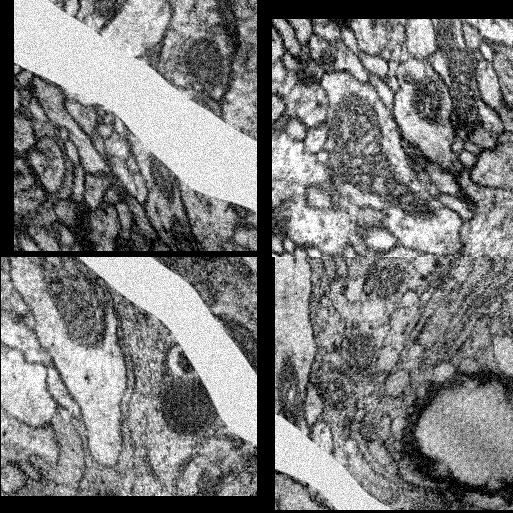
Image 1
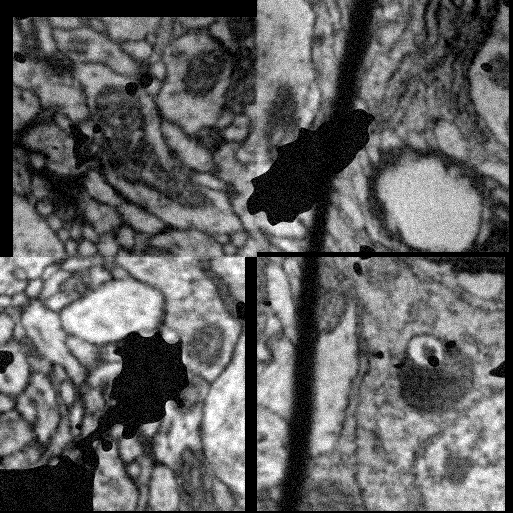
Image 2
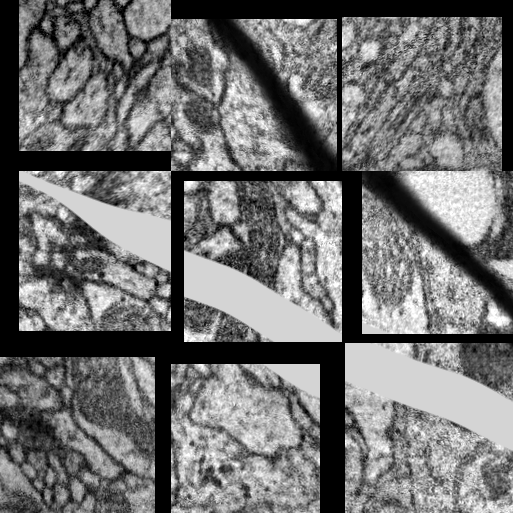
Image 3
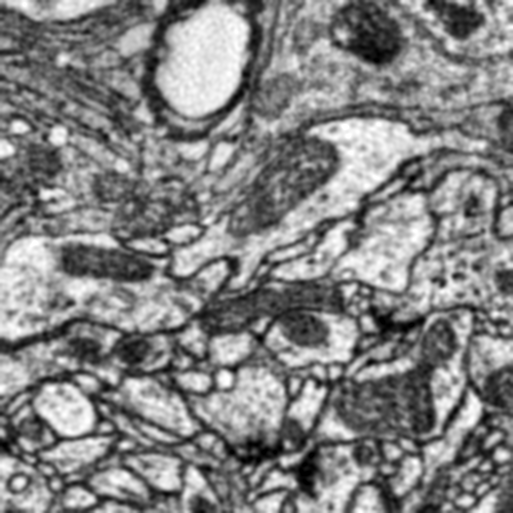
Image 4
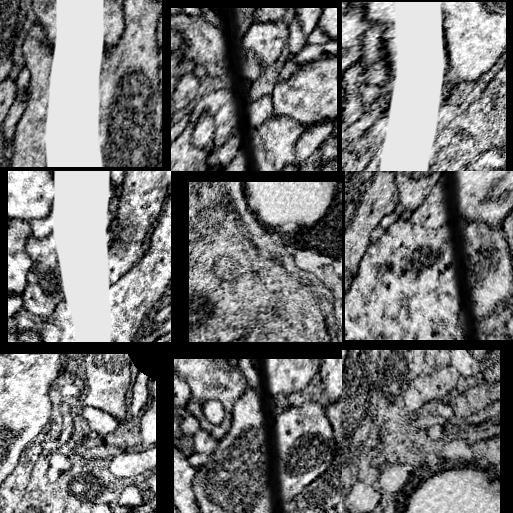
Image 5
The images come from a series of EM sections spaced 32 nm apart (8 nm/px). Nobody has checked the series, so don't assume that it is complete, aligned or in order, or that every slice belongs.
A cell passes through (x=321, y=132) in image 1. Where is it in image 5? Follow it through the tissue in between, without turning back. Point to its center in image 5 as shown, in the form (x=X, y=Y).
(x=206, y=442)

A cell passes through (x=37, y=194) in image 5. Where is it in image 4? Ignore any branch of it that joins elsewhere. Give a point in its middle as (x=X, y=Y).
(x=58, y=402)

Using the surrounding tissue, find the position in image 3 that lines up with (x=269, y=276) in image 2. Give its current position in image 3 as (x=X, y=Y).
(x=284, y=252)

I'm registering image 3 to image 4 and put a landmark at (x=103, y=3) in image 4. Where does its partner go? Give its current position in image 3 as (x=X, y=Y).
(x=495, y=125)

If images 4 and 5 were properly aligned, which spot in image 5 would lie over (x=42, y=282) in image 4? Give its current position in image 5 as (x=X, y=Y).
(x=2, y=413)

